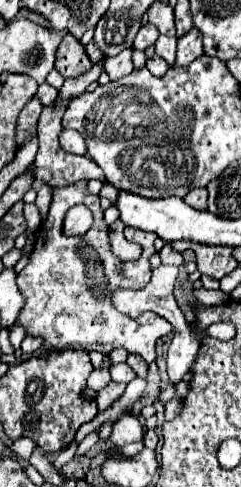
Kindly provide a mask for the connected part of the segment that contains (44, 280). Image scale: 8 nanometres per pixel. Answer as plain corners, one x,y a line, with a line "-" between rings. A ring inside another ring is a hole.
76,181
66,187
56,187
46,219
36,233
36,245
28,259
28,265
18,273
18,289
22,291
26,305
16,323
28,329
28,335
44,337
46,347
92,347
112,345
124,347
130,353
142,355
150,365
156,359
154,345
162,335
172,331
172,325
160,315
140,315
136,319
122,315
110,303
110,293
118,287
142,289
150,281
150,255
154,255
154,233
136,233
136,241
142,247
142,255
136,261
122,261
112,255
108,227
102,217
100,197
92,195
86,187
88,181
-
86,205
94,213
94,225
82,237
66,237
62,233
62,221
70,207

